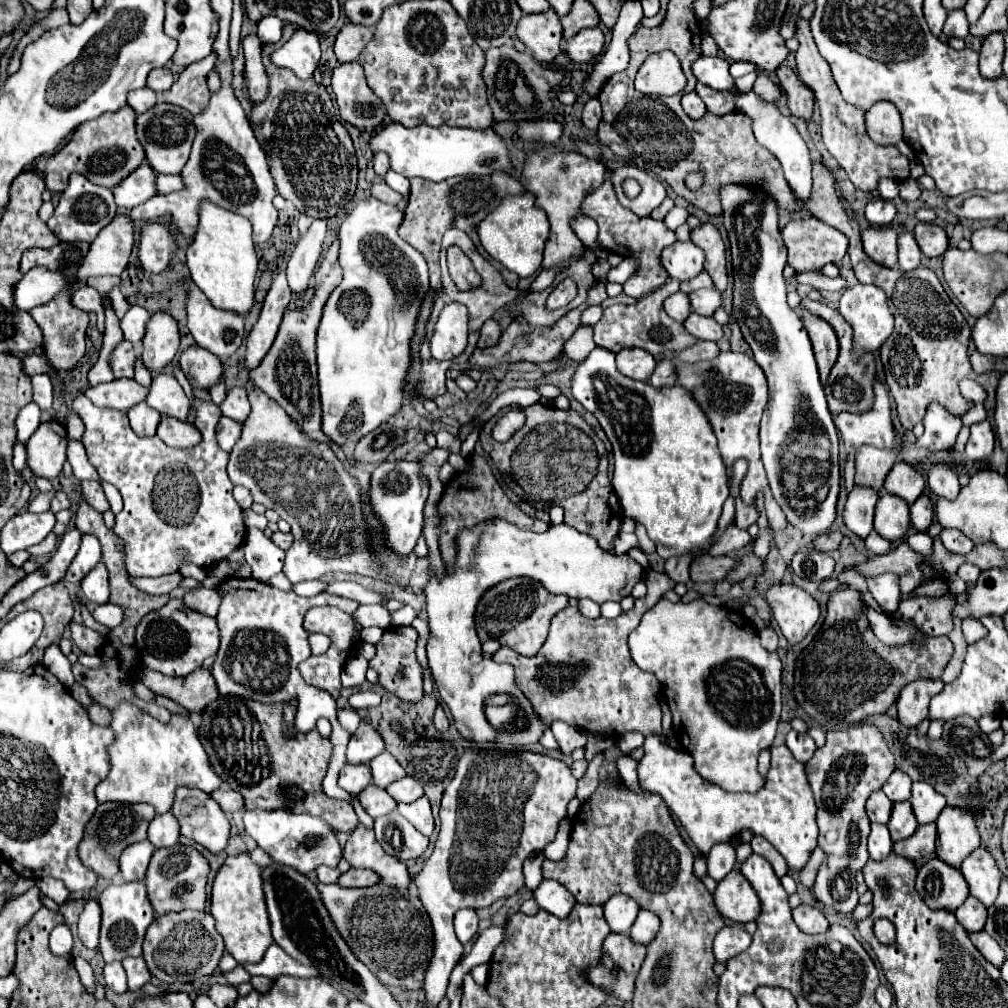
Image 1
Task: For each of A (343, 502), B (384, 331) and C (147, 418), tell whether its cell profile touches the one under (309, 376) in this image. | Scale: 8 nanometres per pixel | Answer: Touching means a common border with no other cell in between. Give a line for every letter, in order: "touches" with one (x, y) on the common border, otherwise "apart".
A: touches (289, 416)
B: touches (315, 342)
C: apart

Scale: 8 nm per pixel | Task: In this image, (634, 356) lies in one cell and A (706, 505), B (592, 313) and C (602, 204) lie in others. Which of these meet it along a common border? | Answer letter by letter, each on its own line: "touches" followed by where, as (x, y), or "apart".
A: touches (626, 375)
B: apart
C: apart

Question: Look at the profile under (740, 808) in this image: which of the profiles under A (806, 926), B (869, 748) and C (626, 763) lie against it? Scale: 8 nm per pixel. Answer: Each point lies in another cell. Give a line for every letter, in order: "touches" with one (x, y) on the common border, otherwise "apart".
A: apart
B: touches (815, 804)
C: touches (638, 779)

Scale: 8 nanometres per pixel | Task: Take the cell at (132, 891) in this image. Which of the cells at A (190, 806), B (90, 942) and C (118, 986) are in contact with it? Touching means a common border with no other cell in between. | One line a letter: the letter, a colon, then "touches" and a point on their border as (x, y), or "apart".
A: apart
B: touches (100, 921)
C: touches (113, 961)

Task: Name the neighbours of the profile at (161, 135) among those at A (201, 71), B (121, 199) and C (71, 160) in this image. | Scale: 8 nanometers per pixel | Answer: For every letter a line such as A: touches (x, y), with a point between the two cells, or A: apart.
A: touches (180, 107)
B: touches (150, 166)
C: touches (138, 138)

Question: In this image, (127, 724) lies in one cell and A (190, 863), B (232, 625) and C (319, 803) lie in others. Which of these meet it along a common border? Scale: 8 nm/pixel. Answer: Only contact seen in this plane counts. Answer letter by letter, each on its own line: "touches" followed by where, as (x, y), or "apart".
A: apart
B: apart
C: touches (208, 758)

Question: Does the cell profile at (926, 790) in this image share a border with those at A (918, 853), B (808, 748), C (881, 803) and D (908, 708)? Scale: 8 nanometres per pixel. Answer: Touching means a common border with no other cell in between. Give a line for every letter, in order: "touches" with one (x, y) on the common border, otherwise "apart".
A: touches (927, 823)
B: apart
C: apart
D: apart

